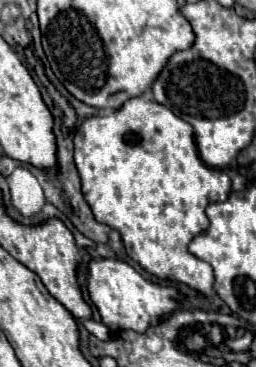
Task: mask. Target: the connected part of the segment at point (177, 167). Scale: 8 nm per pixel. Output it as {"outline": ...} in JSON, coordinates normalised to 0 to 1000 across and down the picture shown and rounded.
{"outline":[[[531,262],[492,272],[453,305],[422,316],[352,316],[289,360],[289,444],[313,485],[320,523],[383,605],[461,627],[492,687],[570,741],[734,774],[742,785],[820,807],[836,747],[828,725],[734,687],[734,659],[813,621],[805,561],[820,550],[875,550],[898,529],[898,480],[859,458],[805,452],[766,409],[758,354],[734,332],[695,322],[609,272]]]}

